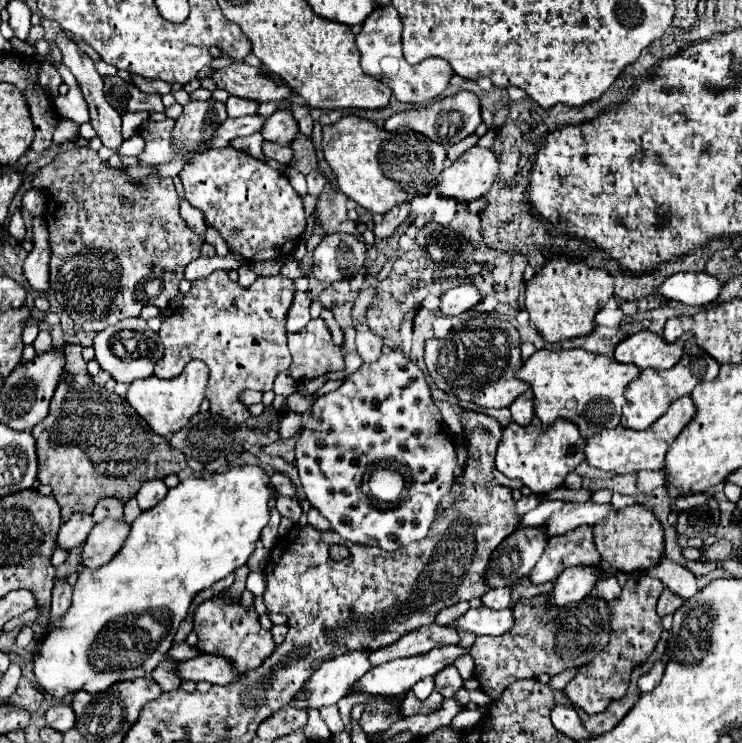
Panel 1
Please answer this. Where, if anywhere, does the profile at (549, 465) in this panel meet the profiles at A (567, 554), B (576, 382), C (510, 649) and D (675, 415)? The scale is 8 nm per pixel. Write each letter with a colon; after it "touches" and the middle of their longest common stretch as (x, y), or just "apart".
A: apart
B: touches (562, 418)
C: apart
D: touches (584, 450)

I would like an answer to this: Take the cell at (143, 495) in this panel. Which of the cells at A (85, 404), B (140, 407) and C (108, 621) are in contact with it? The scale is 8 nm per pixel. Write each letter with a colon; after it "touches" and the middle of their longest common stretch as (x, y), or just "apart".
A: touches (145, 481)
B: apart
C: touches (157, 503)

